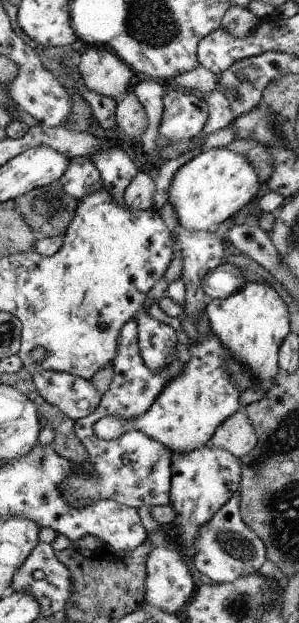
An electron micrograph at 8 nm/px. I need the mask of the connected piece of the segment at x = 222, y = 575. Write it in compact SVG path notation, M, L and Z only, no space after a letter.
M235 494L221 510L215 514L205 527L202 527L202 535L198 539L199 553L195 555L193 562L197 571L209 577L213 583L233 583L241 575L253 575L265 561L266 544L262 538L242 519L241 495Z

